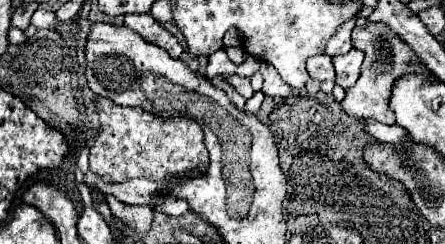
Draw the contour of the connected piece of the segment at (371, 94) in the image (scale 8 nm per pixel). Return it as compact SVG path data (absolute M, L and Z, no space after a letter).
M371 23L363 29L355 27L353 29L353 47L357 47L365 53L365 61L361 67L359 81L345 91L345 99L341 101L343 111L353 117L371 117L381 123L393 125L395 117L391 111L387 111L387 101L391 97L393 81L397 77L401 77L405 71L425 73L427 69L419 63L413 49L409 49L409 45L405 41L401 41L387 25L381 25L381 23Z

